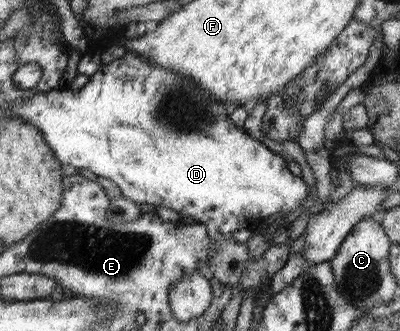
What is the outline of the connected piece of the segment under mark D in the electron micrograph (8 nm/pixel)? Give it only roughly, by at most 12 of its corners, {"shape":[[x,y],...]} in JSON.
{"shape":[[126,51],[19,100],[66,168],[211,242],[309,192],[188,76]]}

